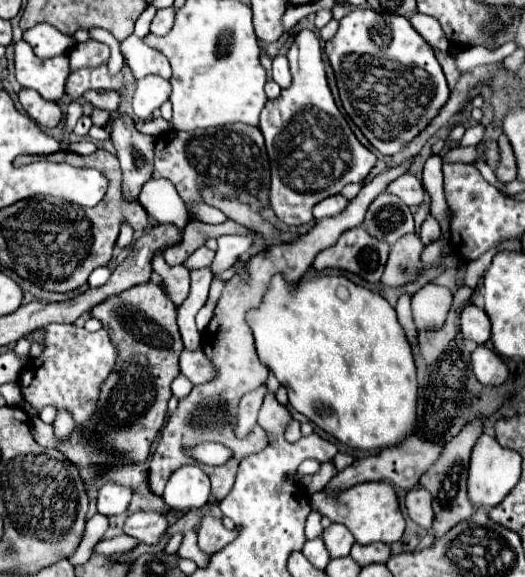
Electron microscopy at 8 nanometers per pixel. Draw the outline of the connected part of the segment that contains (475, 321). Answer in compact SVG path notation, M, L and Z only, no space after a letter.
M469 303L463 307L461 311L461 335L463 339L471 339L475 341L477 345L485 345L491 337L491 323L489 323L489 317L487 313Z

